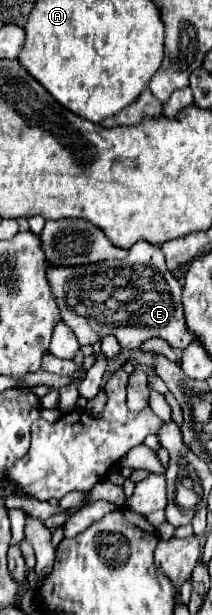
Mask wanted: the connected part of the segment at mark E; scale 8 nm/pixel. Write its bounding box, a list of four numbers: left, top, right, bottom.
[48,242,190,350]

